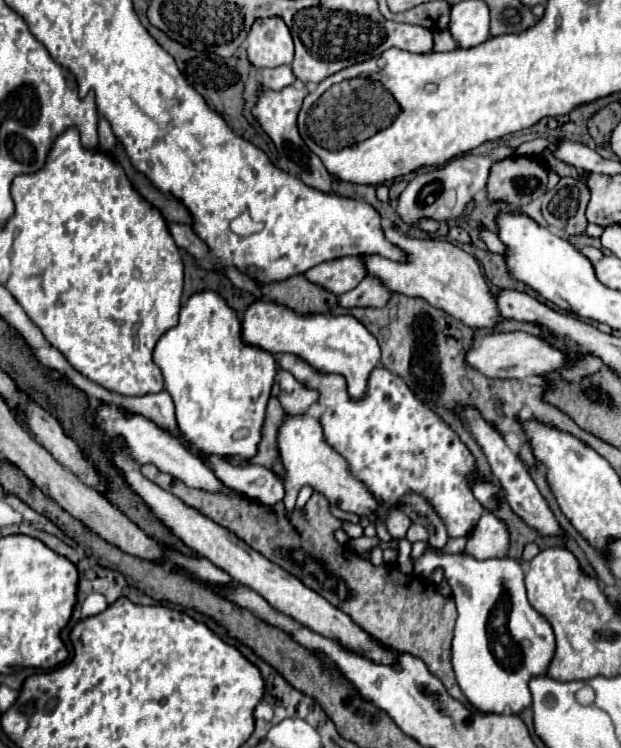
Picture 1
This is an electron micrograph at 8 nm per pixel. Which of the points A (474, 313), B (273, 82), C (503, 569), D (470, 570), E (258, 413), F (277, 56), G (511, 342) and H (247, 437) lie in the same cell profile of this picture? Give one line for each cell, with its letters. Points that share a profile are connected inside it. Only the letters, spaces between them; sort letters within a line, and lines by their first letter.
A
B
C D
E H
F
G

